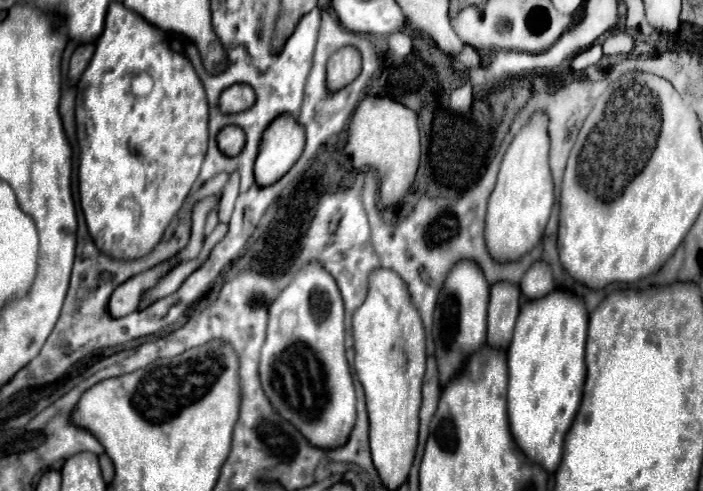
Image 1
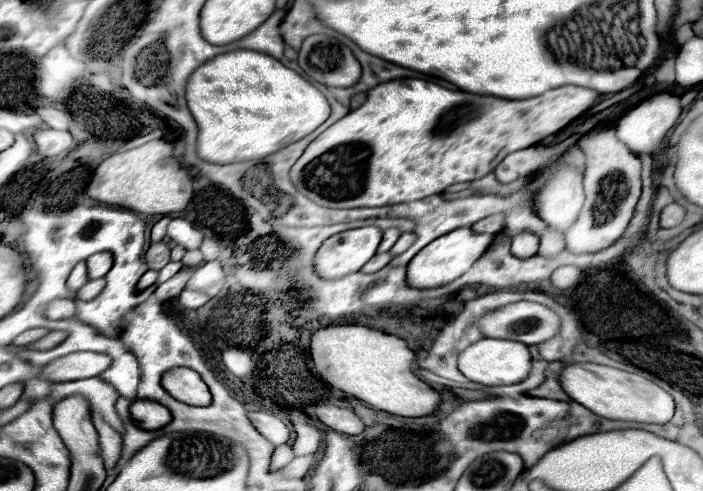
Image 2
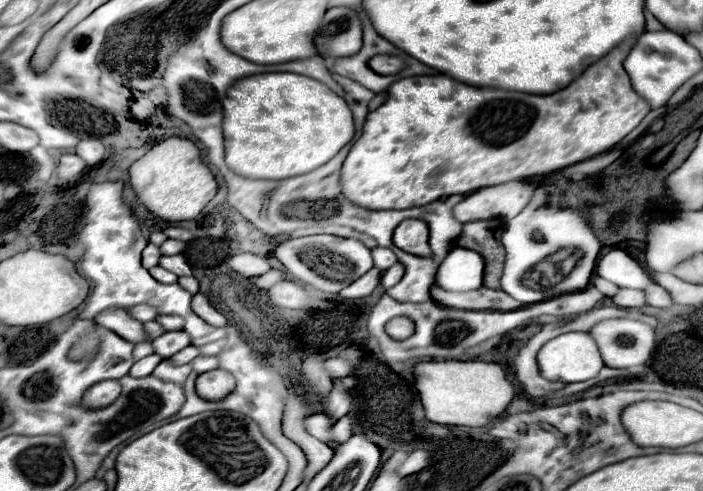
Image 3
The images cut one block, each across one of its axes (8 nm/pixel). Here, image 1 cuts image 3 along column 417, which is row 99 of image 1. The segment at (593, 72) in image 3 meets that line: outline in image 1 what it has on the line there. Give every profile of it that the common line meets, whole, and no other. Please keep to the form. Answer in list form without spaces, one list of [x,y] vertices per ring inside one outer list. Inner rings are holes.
[[[120,2],[108,8],[104,32],[96,40],[90,66],[78,82],[76,138],[80,146],[80,206],[94,244],[115,259],[143,257],[162,240],[166,226],[180,212],[200,174],[208,148],[208,102],[190,60],[172,52],[164,31],[154,28]],[[192,144],[198,146],[196,154],[188,150]]]

